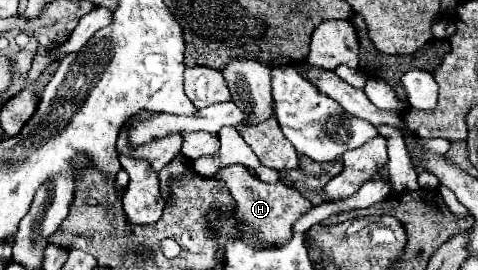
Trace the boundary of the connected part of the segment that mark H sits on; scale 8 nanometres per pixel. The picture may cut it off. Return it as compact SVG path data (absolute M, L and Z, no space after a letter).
M233 165L227 169L221 169L217 173L217 179L225 181L235 203L237 203L237 211L235 217L239 221L239 229L241 233L253 241L253 243L265 243L269 247L279 247L285 245L291 239L291 225L305 213L309 211L313 205L301 197L295 189L283 185L283 183L263 183L261 179L257 179L255 175L251 175L247 171L247 167L243 165Z

